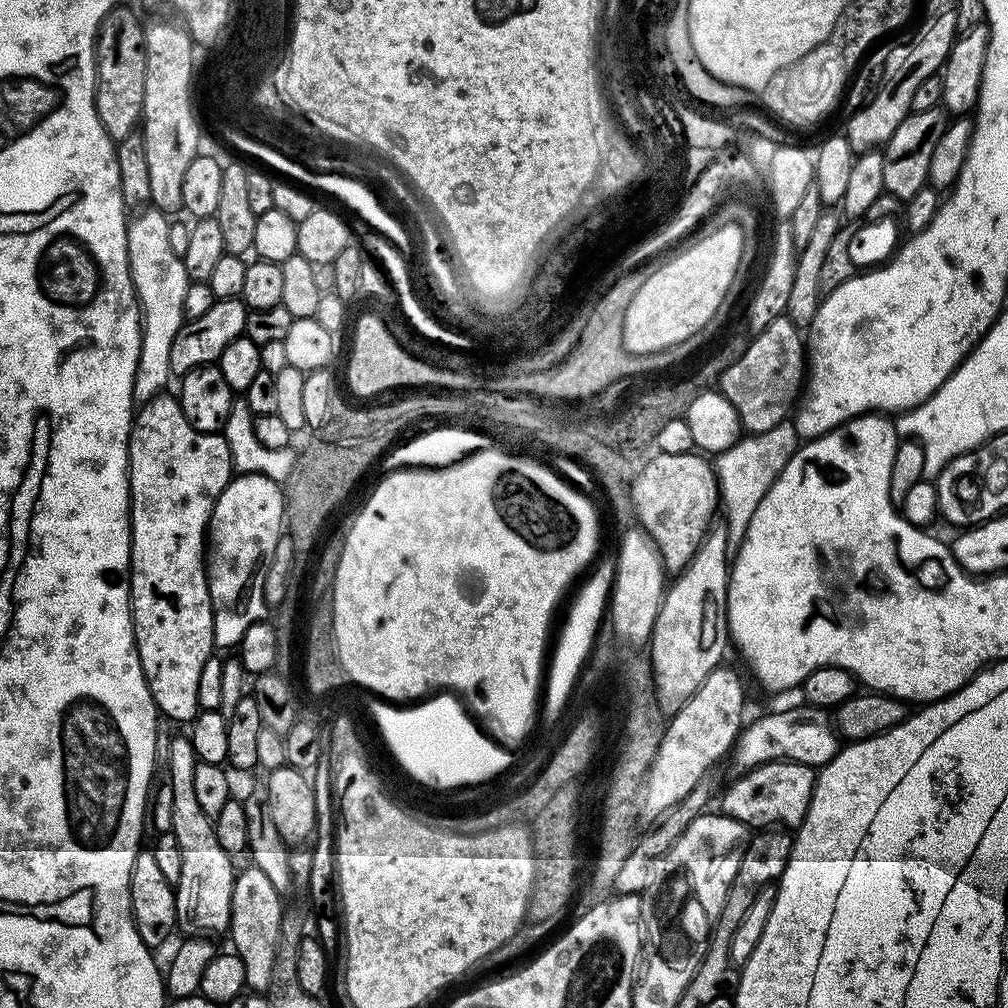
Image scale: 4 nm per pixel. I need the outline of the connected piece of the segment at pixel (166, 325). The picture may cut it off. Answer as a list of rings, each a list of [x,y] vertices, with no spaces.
[[[153,206],[137,211],[128,221],[128,265],[142,313],[140,357],[132,391],[140,402],[151,400],[167,389],[164,387],[170,379],[170,346],[185,323],[184,302],[178,294],[190,287],[190,281],[183,259],[170,247],[169,223],[169,217]]]

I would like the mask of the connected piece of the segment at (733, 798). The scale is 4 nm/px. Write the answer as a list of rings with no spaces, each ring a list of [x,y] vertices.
[[[771,760],[768,764],[760,764],[735,777],[737,780],[725,790],[720,800],[719,811],[752,830],[769,826],[795,829],[806,818],[817,775],[817,769],[797,760]]]

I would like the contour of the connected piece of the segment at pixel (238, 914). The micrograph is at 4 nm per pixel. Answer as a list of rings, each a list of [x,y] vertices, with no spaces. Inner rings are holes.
[[[245,866],[239,869],[236,885],[232,887],[232,923],[230,925],[231,946],[236,955],[244,960],[245,981],[249,985],[264,984],[274,976],[276,946],[280,943],[280,923],[286,911],[280,905],[282,893],[274,890],[270,878],[262,870]]]

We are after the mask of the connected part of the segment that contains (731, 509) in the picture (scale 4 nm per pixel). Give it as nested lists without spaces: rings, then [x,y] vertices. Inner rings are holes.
[[[788,420],[782,421],[776,427],[772,427],[768,431],[751,433],[741,437],[736,441],[734,446],[719,453],[714,460],[716,469],[716,477],[720,483],[721,501],[723,502],[723,511],[726,510],[726,521],[724,527],[727,529],[726,534],[726,554],[729,558],[734,558],[738,554],[738,550],[742,550],[742,542],[746,538],[746,530],[749,528],[750,518],[753,517],[754,510],[760,504],[762,498],[768,492],[769,487],[780,476],[780,472],[789,460],[794,447],[797,445],[798,437],[795,425]]]

